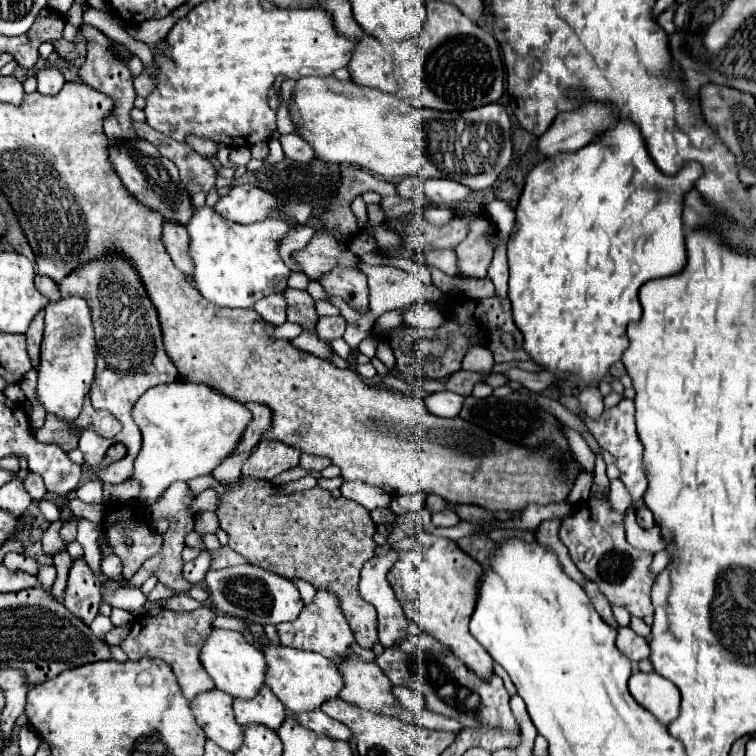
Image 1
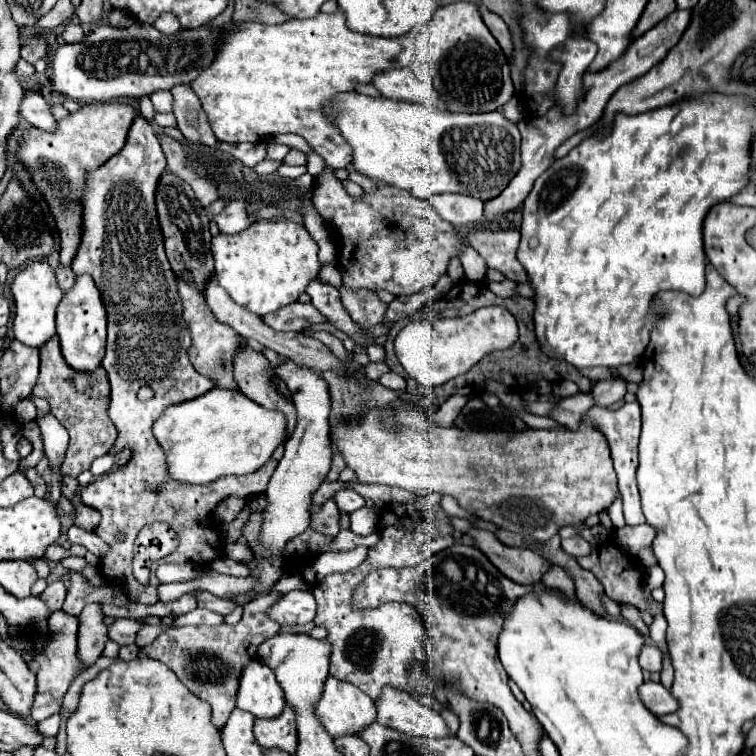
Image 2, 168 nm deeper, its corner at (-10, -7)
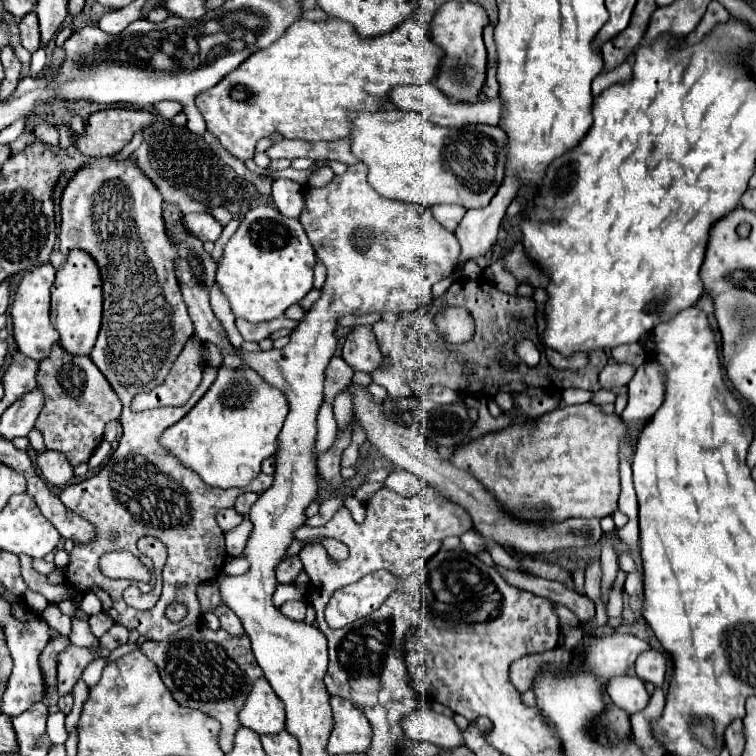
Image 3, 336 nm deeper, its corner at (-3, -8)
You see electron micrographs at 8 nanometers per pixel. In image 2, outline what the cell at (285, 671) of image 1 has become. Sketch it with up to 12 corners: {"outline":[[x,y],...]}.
{"outline":[[328,675],[314,713],[332,735],[356,735],[376,719],[374,701]]}

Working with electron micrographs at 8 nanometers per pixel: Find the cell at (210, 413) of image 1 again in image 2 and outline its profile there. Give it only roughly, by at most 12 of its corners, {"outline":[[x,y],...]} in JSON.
{"outline":[[206,391],[154,423],[174,481],[262,467],[286,419]]}

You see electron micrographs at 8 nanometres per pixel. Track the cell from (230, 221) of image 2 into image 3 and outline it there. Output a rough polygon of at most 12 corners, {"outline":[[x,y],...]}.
{"outline":[[209,212],[185,214],[183,224],[203,242],[215,242],[223,226]]}

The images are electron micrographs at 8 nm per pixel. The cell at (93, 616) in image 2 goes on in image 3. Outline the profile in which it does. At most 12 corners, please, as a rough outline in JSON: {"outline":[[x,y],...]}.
{"outline":[[69,646],[57,660],[57,692],[73,690],[93,660],[87,648]]}

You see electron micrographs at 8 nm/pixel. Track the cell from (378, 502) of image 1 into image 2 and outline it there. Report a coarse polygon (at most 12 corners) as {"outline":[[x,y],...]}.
{"outline":[[350,489],[334,495],[338,509],[352,513],[364,505],[364,497]]}

